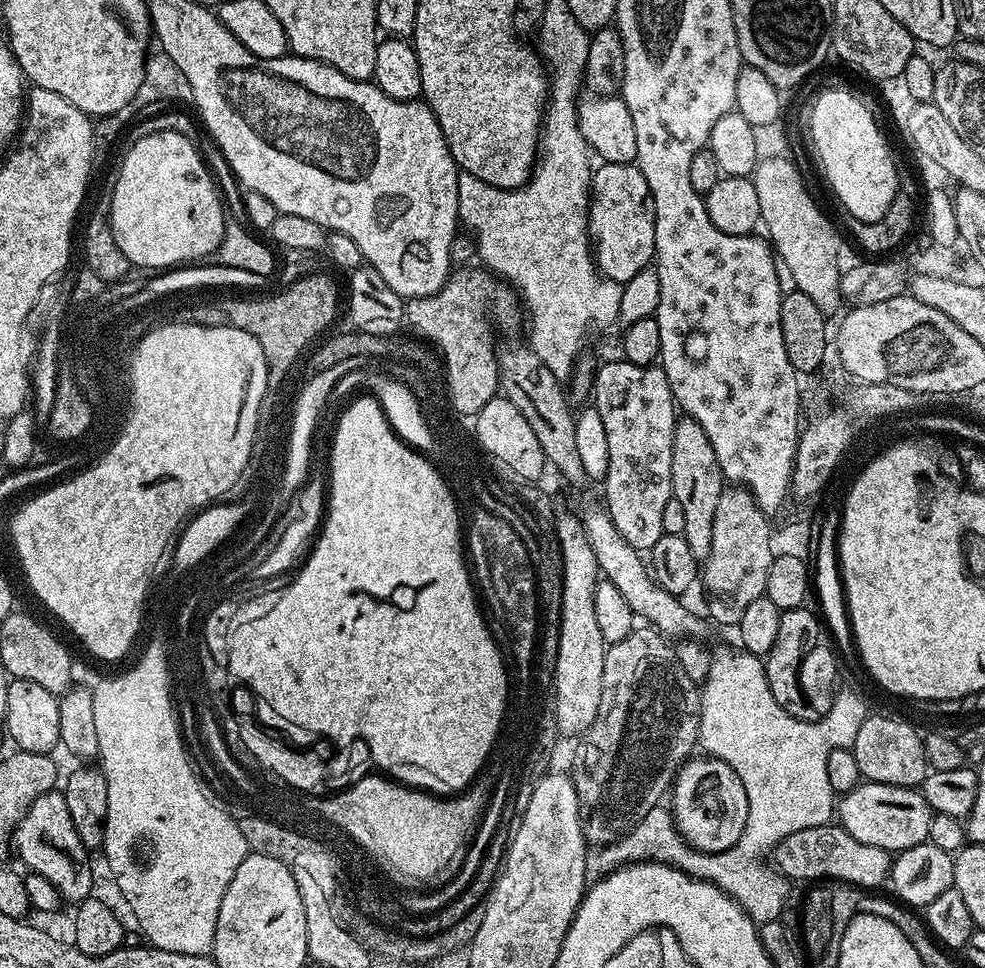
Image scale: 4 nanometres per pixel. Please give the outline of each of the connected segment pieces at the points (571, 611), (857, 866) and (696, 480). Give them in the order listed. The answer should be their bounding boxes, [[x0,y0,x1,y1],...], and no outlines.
[[552,511,607,735],[770,822,893,890],[672,419,726,562]]

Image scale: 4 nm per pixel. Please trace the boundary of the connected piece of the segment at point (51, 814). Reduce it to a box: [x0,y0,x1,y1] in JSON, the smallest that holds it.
[14,790,93,902]

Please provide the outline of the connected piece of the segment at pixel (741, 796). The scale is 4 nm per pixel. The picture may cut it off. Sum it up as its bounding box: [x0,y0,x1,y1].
[670,758,748,853]

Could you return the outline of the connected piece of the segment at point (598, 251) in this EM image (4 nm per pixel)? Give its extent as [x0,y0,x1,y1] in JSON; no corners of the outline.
[588,163,656,284]

